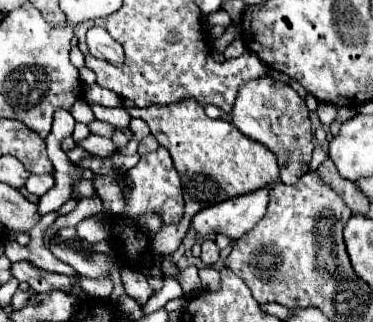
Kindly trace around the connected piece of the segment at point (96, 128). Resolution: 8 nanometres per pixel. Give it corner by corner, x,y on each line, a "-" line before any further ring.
94,120
88,125
88,128
92,134
111,138
114,134
115,127
109,123

